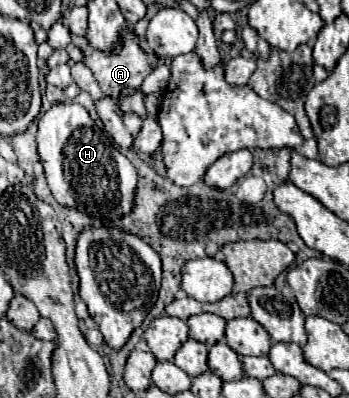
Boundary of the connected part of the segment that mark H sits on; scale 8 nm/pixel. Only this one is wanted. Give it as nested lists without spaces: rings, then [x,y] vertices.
[[[55,104],[39,120],[37,148],[47,184],[59,204],[83,210],[97,220],[115,220],[131,210],[137,172],[107,134],[93,130],[95,122],[81,104]]]

